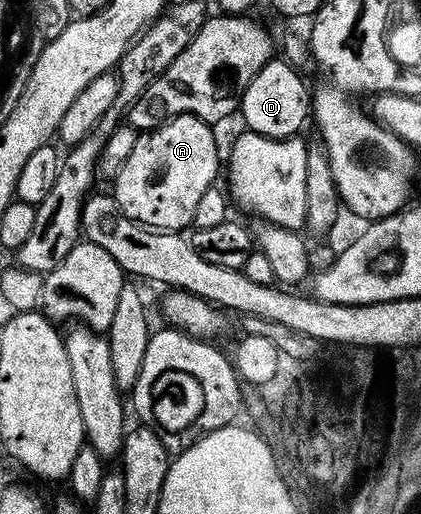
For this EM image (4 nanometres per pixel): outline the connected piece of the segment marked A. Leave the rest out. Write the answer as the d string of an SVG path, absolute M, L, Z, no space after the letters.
M175 115L155 131L139 134L128 161L124 161L112 183L112 194L122 213L151 229L178 233L189 228L200 197L217 180L214 178L218 175L218 143L214 131L200 117Z

